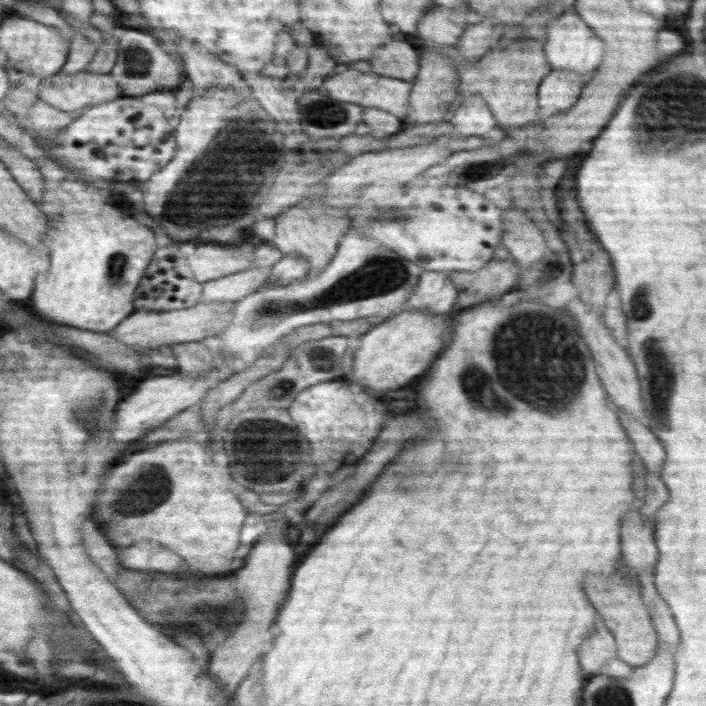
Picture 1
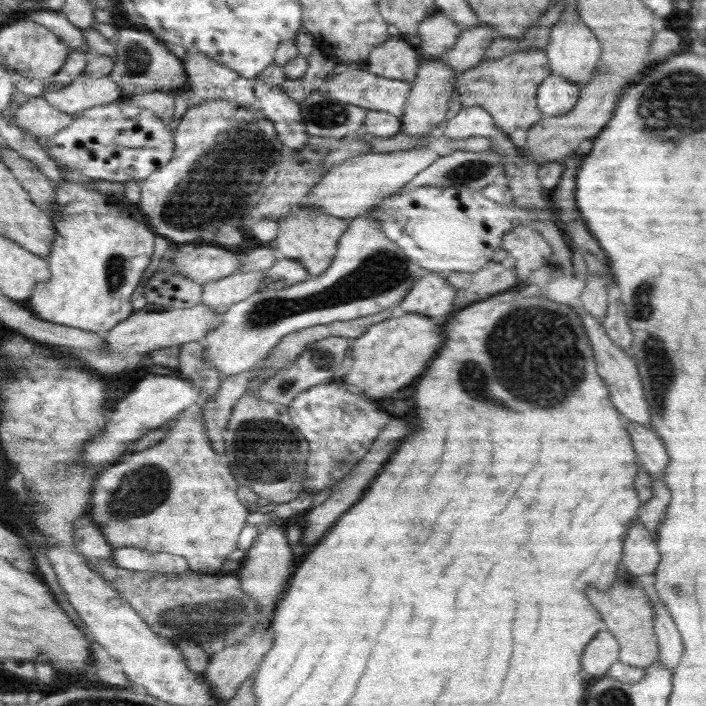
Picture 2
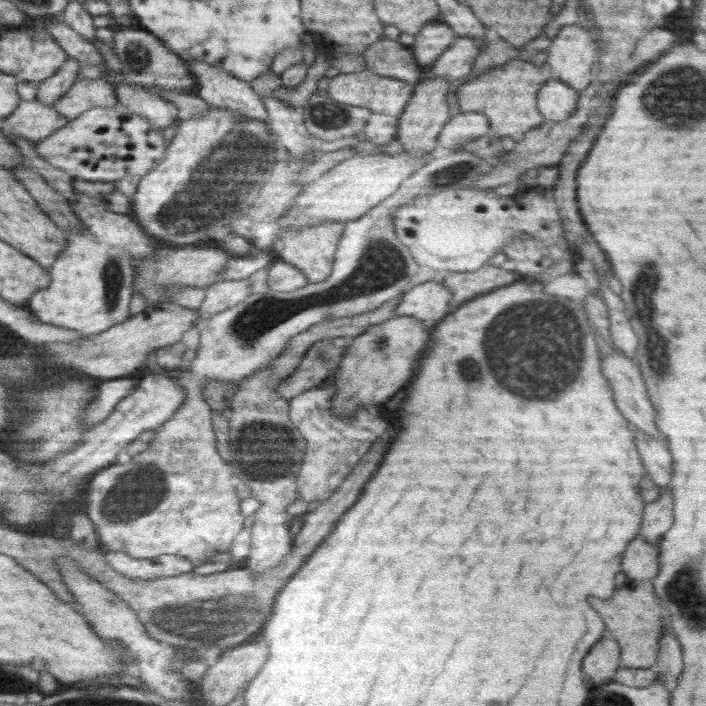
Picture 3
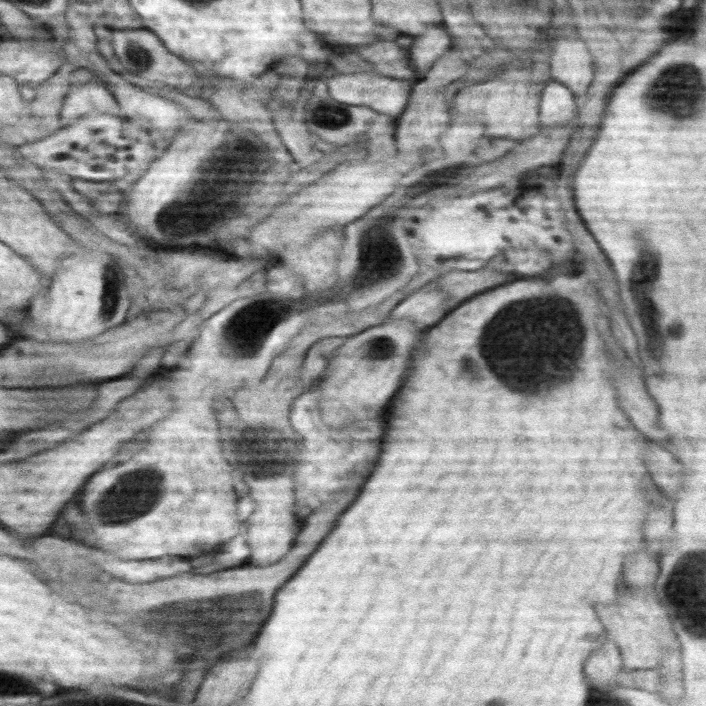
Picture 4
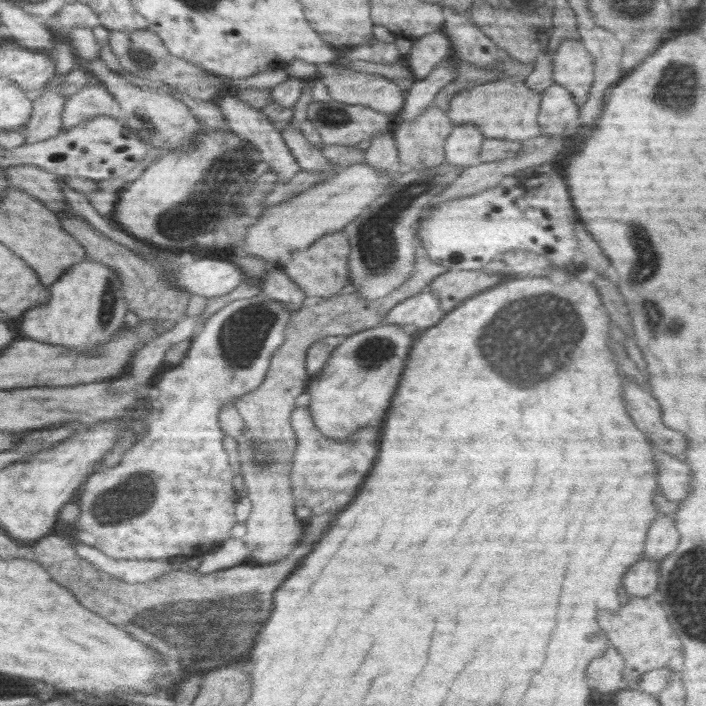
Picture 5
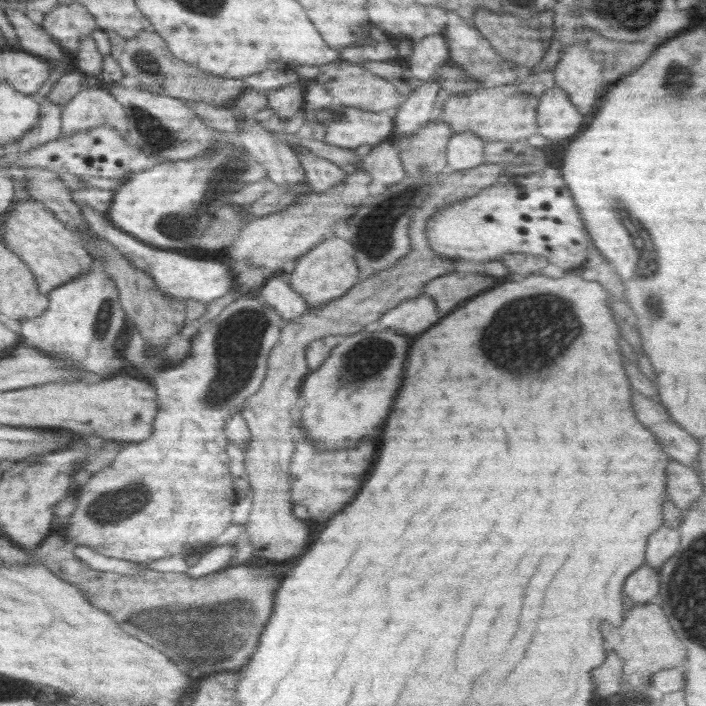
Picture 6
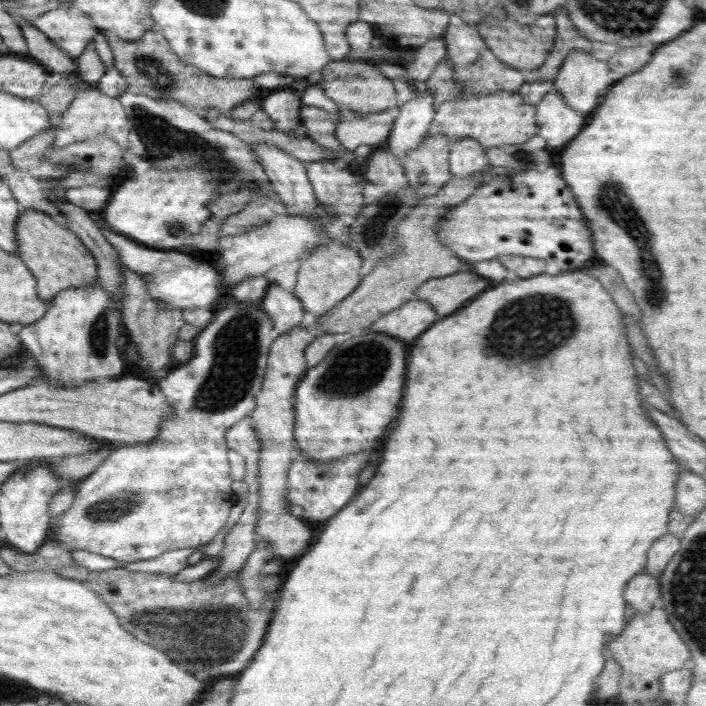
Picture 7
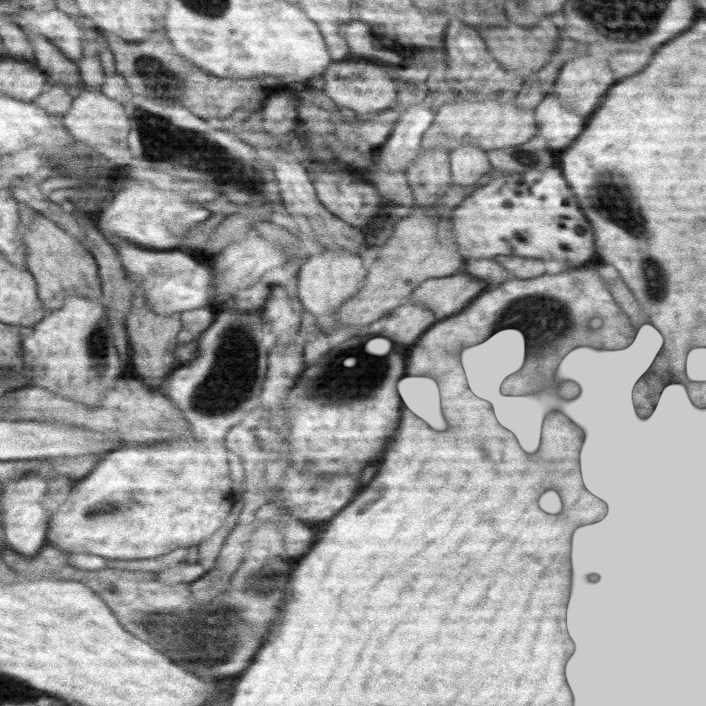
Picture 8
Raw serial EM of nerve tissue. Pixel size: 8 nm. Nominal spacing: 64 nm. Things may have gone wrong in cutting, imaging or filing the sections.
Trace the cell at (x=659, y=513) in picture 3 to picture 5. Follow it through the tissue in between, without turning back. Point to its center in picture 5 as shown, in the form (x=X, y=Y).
(x=663, y=538)

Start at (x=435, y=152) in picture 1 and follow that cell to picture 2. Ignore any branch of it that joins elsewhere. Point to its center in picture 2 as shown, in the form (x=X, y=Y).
(x=357, y=185)

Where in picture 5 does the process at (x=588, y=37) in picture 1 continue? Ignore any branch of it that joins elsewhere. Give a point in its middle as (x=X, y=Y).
(x=574, y=68)

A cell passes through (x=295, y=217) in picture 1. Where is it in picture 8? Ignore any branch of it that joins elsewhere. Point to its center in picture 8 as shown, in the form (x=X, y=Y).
(x=329, y=281)

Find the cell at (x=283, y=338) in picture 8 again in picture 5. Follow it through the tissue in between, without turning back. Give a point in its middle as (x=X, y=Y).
(x=277, y=285)

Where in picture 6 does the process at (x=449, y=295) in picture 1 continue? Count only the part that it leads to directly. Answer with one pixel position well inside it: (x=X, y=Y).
(x=411, y=318)

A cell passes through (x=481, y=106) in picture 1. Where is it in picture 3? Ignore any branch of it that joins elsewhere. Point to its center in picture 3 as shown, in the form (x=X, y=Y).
(x=471, y=126)

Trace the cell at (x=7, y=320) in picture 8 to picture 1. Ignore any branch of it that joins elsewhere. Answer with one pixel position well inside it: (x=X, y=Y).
(x=13, y=266)

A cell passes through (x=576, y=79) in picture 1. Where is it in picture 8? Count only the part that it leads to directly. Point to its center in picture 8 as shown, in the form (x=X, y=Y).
(x=559, y=130)

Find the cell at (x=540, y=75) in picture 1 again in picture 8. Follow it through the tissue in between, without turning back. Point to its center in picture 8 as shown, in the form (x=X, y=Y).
(x=491, y=126)

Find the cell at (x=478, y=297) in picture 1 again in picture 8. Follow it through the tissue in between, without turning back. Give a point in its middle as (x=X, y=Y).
(x=444, y=298)

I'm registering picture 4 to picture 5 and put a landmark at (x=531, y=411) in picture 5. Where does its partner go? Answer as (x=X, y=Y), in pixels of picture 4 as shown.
(x=531, y=411)

